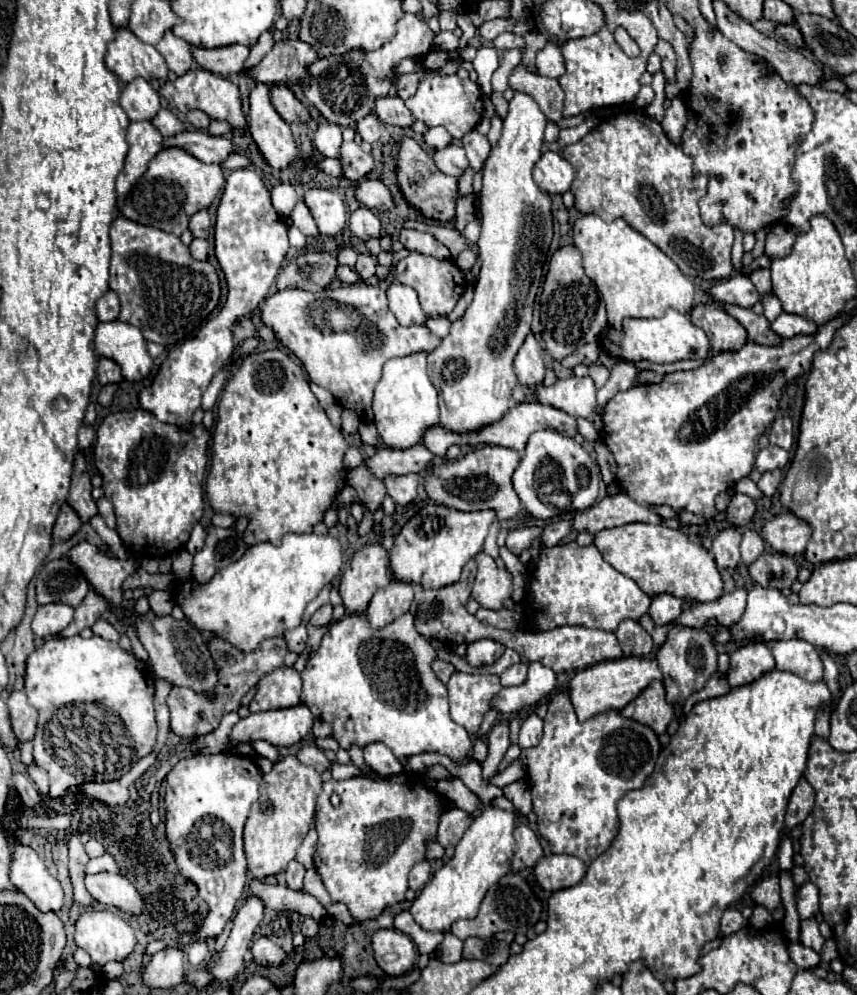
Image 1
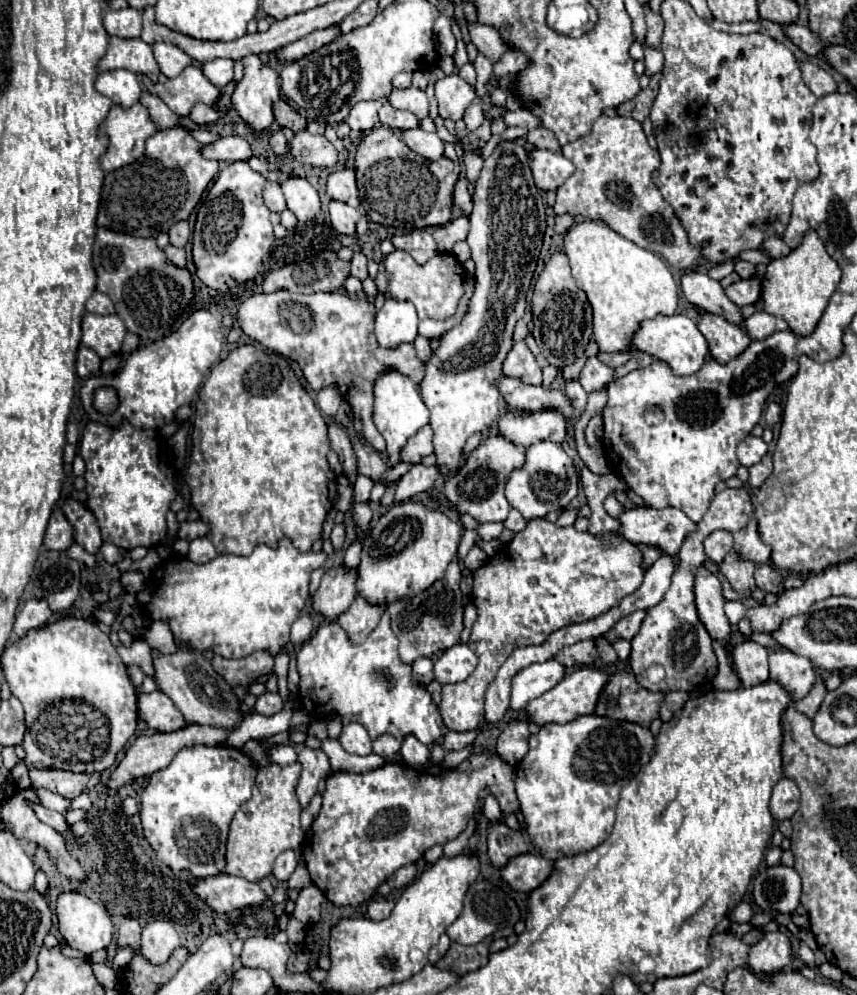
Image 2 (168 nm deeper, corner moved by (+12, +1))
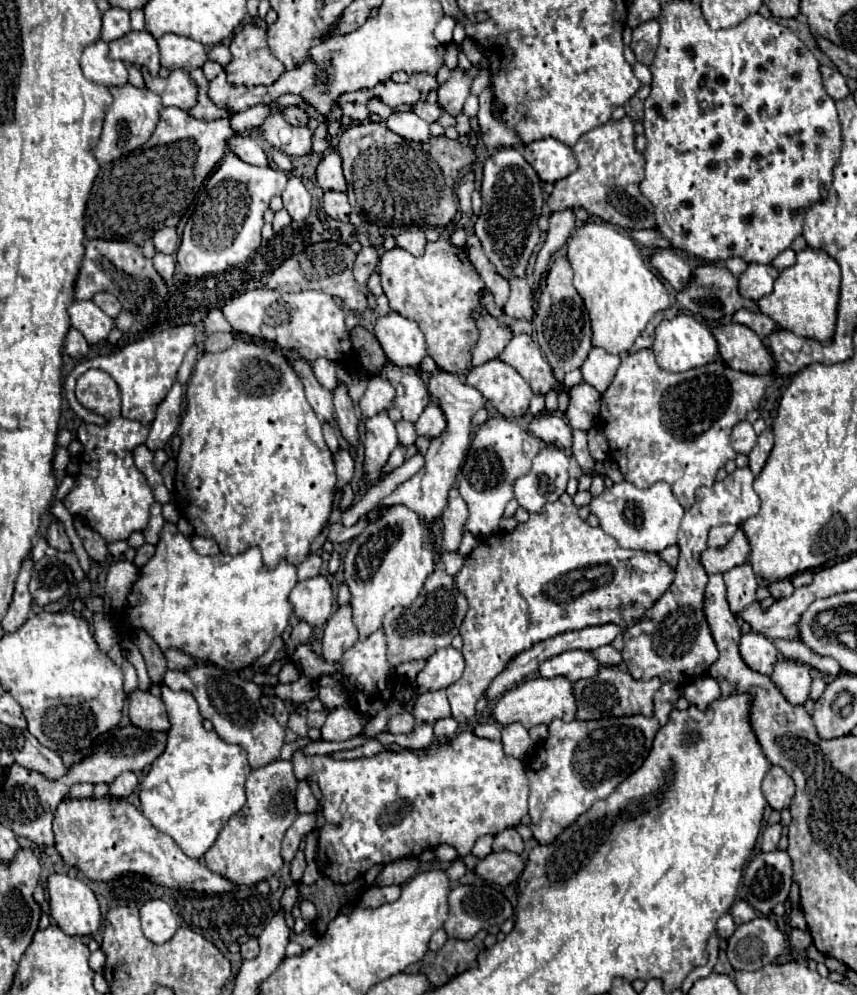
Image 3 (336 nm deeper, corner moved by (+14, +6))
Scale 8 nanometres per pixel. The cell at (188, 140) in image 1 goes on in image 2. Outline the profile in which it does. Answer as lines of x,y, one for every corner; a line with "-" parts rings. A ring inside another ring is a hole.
224,136
212,144
206,144
202,148
202,156
218,162
236,162
236,160
248,160
252,156
252,150
248,142
242,140
240,136

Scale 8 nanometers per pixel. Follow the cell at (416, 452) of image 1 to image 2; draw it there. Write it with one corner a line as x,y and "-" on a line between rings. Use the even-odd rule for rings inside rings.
426,424
410,438
410,442
406,442
406,446
402,448
400,460
410,464
420,464
422,458
428,454
432,454
432,428

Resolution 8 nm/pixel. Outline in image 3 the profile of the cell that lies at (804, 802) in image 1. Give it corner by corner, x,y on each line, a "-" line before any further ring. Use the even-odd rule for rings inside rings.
770,767
762,781
762,793
772,809
782,811
794,797
794,781
782,767

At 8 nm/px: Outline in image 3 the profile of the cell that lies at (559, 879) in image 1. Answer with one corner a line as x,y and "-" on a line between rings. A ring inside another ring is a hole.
500,851
500,853
490,853
478,865
474,867
474,873
486,881
498,883
498,885
508,885
524,869
524,861
520,855
510,853
510,851

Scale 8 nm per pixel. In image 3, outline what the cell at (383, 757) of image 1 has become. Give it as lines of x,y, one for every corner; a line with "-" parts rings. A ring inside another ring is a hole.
334,709
326,715
326,723
322,725
322,739
326,741
346,741
346,739
352,739
356,737
360,731
362,731
362,719
360,715
354,711
354,709

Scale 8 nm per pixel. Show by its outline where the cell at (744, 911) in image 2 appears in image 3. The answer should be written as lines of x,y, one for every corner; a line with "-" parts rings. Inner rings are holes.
736,901
732,905
732,909
730,909
730,915
734,917
736,925
744,925
744,923
748,923
748,921
752,921
756,917
754,909
746,901

